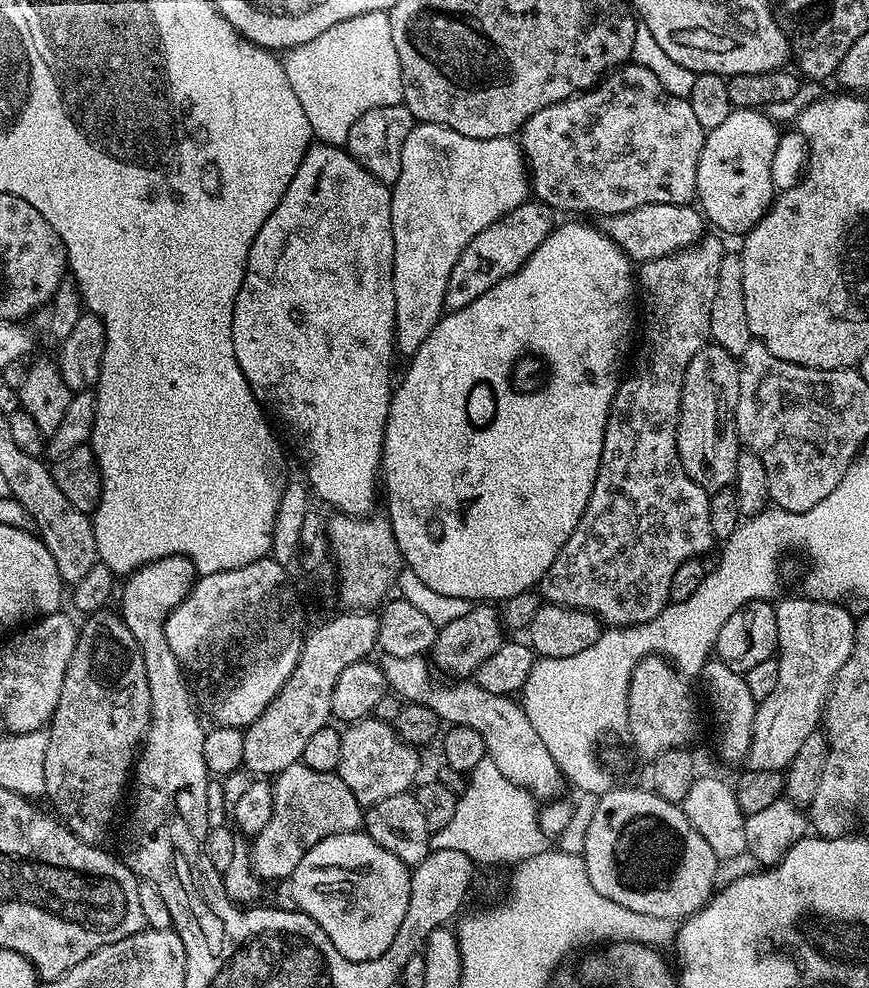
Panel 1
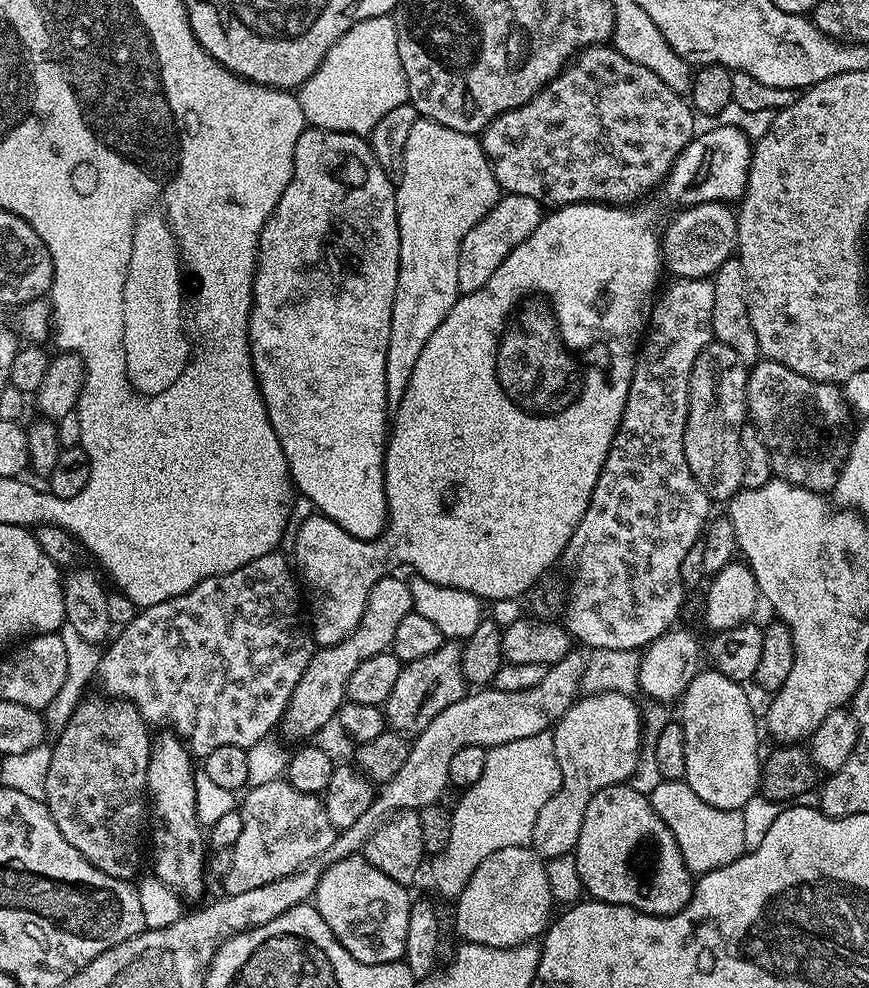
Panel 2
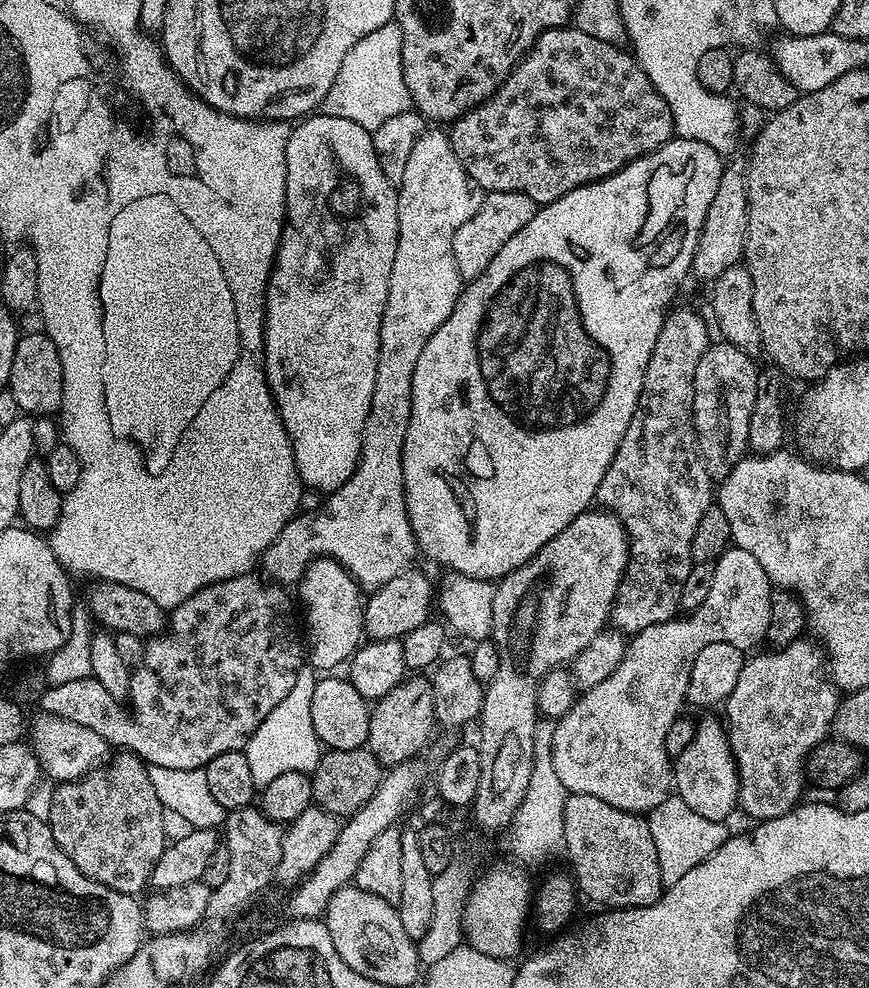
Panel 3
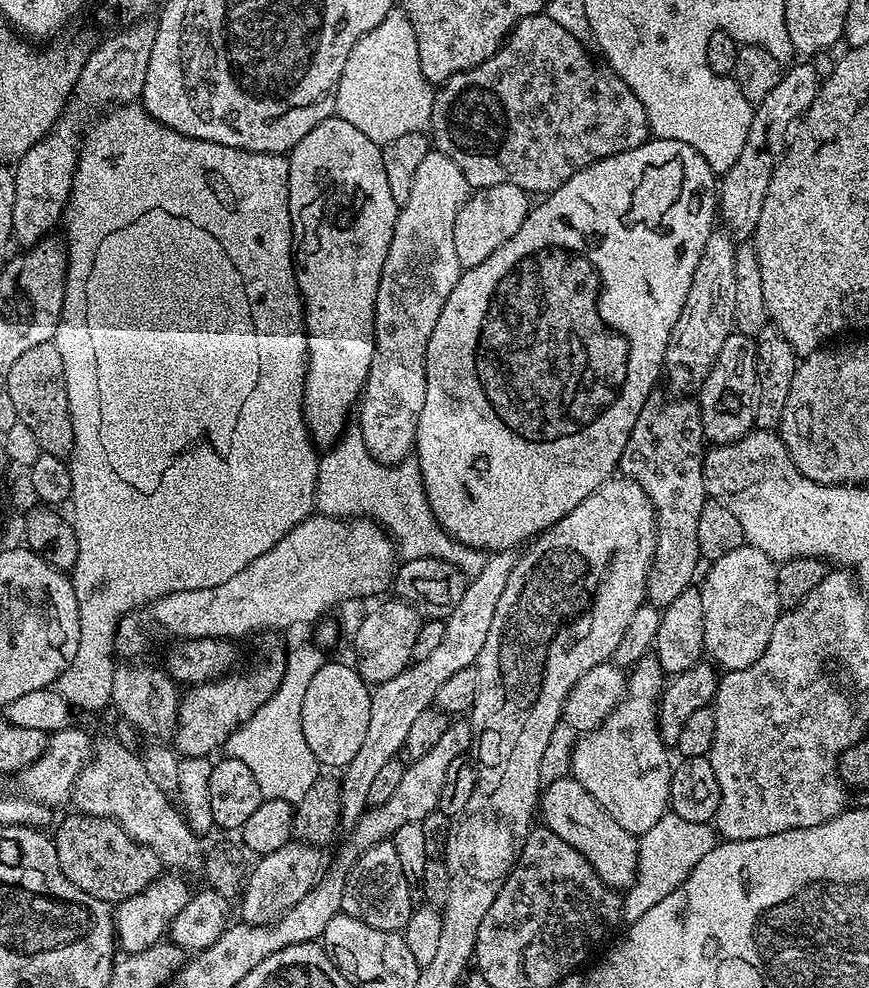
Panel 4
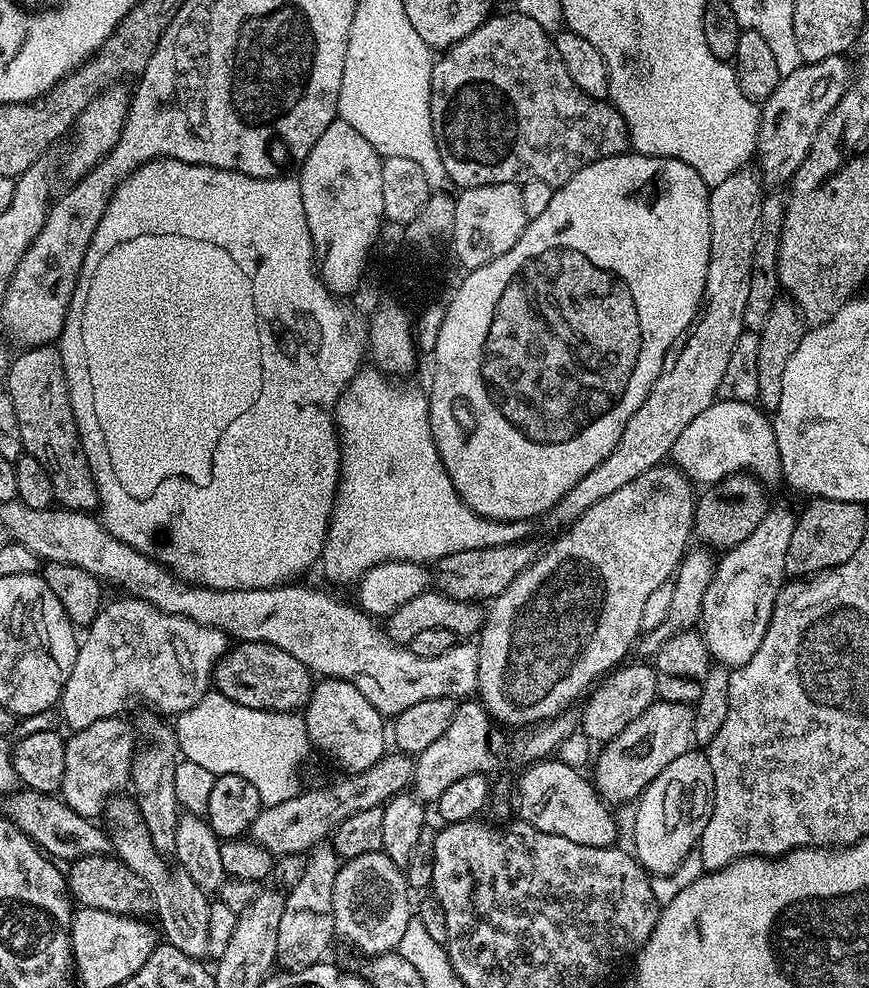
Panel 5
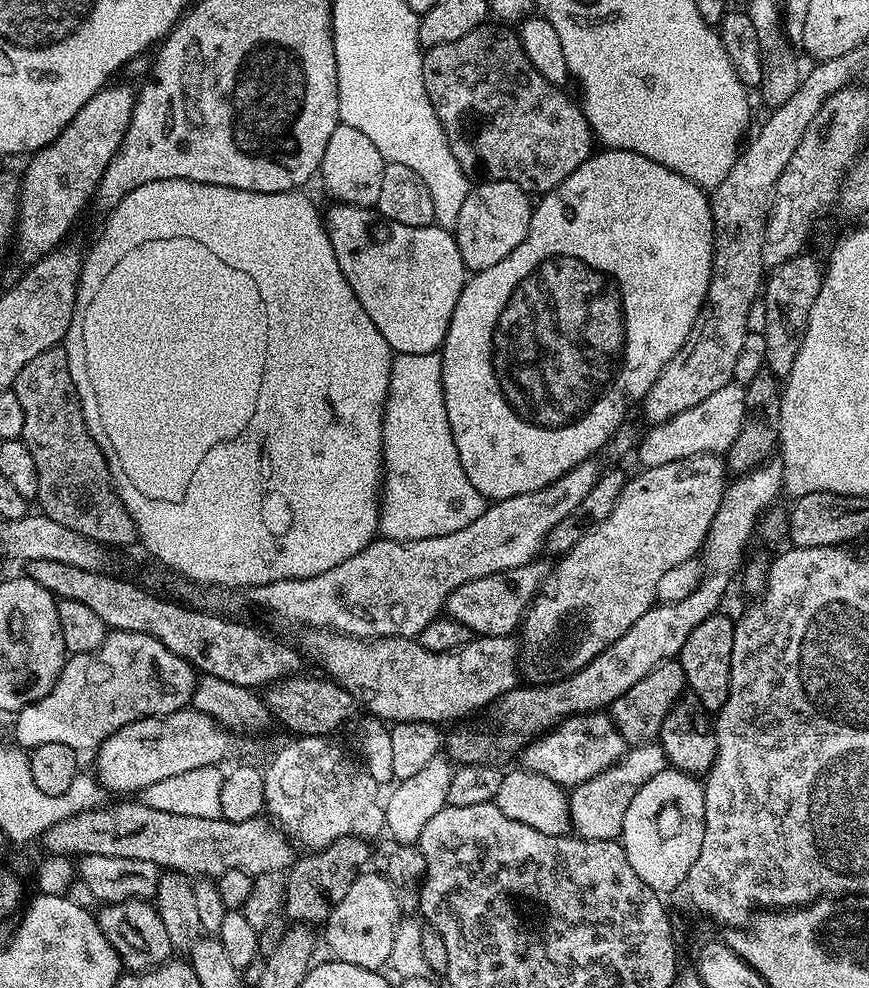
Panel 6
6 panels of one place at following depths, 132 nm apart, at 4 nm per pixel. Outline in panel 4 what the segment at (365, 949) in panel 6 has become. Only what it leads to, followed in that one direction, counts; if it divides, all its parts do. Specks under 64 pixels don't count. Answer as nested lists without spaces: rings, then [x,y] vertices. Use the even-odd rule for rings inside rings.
[[[383,840],[356,859],[356,864],[348,871],[346,886],[342,890],[340,911],[343,915],[374,926],[376,930],[403,933],[412,917],[414,901],[408,889],[406,874],[402,874],[398,850],[394,850],[391,840]]]

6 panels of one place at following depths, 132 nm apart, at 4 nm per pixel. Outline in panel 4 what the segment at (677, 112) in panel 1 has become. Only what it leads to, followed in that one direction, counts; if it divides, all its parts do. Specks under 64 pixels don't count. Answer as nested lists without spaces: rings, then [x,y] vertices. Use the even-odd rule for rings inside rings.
[[[546,14],[522,18],[522,22],[518,22],[518,26],[508,35],[508,39],[504,41],[502,47],[490,58],[486,58],[486,62],[454,74],[451,80],[439,85],[432,102],[432,123],[430,125],[430,140],[435,151],[446,154],[446,158],[450,158],[450,162],[454,162],[454,166],[458,166],[458,170],[462,170],[466,182],[473,189],[479,190],[509,184],[518,186],[529,194],[535,194],[535,192],[547,194],[558,190],[558,186],[562,186],[567,180],[574,178],[574,174],[578,174],[578,170],[582,170],[602,158],[610,158],[614,154],[622,154],[626,150],[634,150],[645,144],[650,138],[650,129],[648,115],[642,102],[638,102],[638,94],[634,94],[634,90],[630,90],[630,86],[626,86],[626,82],[615,72],[611,70],[600,72],[599,66],[588,57],[588,52],[584,47],[586,47],[585,41],[574,38],[574,34],[570,34],[570,30],[558,26],[558,22],[554,22],[554,18],[550,18]]]

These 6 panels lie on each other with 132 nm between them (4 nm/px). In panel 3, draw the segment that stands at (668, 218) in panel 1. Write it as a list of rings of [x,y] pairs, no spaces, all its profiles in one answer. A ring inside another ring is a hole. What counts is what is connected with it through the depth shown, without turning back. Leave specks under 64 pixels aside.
[[[725,167],[718,194],[714,194],[714,202],[710,202],[708,217],[698,238],[696,253],[692,259],[693,277],[711,282],[722,274],[722,270],[730,270],[730,266],[741,263],[746,242],[746,226],[748,225],[748,181],[743,167]]]

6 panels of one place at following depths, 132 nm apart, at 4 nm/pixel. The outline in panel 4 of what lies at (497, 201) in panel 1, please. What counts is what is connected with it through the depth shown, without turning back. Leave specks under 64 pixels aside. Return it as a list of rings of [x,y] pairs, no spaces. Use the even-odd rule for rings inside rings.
[[[429,150],[414,174],[410,198],[396,213],[394,238],[378,282],[374,358],[358,401],[362,442],[379,464],[401,464],[416,447],[418,418],[426,402],[426,346],[462,271],[454,251],[454,218],[469,195],[462,170],[446,154]],[[313,514],[306,517],[294,530],[290,530],[290,534],[286,534],[286,538],[282,538],[277,544],[270,546],[270,550],[266,550],[266,554],[258,554],[258,558],[254,558],[254,562],[250,562],[245,568],[238,570],[238,574],[234,574],[234,578],[229,578],[227,582],[222,582],[222,586],[210,586],[209,588],[199,588],[198,590],[182,590],[169,596],[163,596],[162,599],[152,603],[150,612],[152,612],[153,622],[162,631],[176,636],[172,638],[183,638],[186,640],[201,640],[202,638],[218,638],[222,640],[225,638],[237,638],[236,636],[248,636],[251,632],[264,634],[269,630],[280,630],[276,628],[292,628],[295,624],[309,624],[309,626],[312,626],[323,617],[320,615],[331,604],[336,604],[339,600],[360,600],[363,596],[376,596],[379,592],[386,591],[387,588],[389,591],[393,587],[397,567],[398,553],[396,545],[392,543],[392,537],[383,528],[372,522],[349,522],[344,518]]]

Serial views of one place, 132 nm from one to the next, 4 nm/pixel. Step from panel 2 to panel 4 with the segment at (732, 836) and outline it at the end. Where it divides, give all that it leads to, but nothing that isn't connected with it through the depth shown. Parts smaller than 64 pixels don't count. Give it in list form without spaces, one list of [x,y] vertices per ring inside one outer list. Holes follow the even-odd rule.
[[[670,810],[641,835],[639,841],[637,881],[630,887],[627,896],[621,899],[620,919],[625,925],[633,924],[651,906],[656,906],[662,902],[662,898],[672,894],[686,880],[694,866],[716,846],[718,836],[709,823],[689,822]]]

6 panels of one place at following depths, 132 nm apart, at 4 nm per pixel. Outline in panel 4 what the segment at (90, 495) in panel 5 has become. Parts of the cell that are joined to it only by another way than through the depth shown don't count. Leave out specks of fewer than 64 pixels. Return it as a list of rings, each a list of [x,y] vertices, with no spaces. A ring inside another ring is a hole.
[[[49,342],[25,350],[14,361],[14,366],[10,366],[6,390],[14,401],[16,419],[34,433],[40,451],[71,457],[74,430],[70,422],[70,402],[66,394],[66,370],[62,370],[62,354],[58,354],[56,343]]]

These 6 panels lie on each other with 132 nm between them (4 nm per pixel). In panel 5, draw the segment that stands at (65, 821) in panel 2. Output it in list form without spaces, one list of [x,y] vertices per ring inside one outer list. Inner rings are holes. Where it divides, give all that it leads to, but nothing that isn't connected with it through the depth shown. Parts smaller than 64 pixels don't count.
[[[112,854],[84,856],[81,860],[71,861],[66,879],[68,891],[75,903],[82,908],[97,908],[119,916],[148,918],[155,913],[156,903],[150,886],[134,874],[120,859]]]

